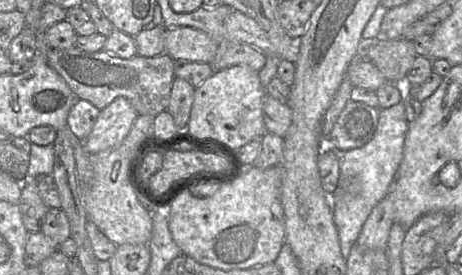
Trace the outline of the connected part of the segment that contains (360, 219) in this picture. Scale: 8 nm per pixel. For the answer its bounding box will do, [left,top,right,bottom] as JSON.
[330,102,408,259]

